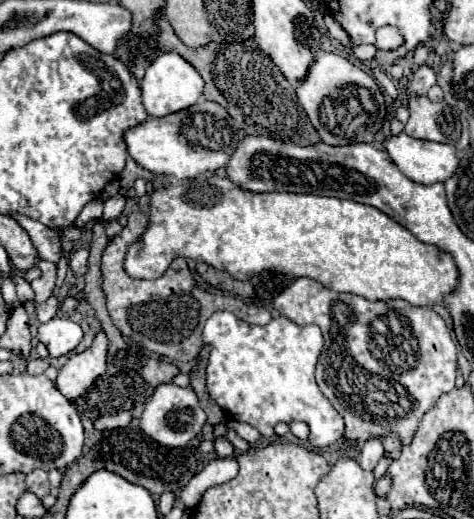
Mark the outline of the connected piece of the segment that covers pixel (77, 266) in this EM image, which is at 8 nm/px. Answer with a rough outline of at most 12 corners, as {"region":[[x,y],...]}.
{"region":[[75,250],[69,262],[75,274],[85,274],[89,252]]}

